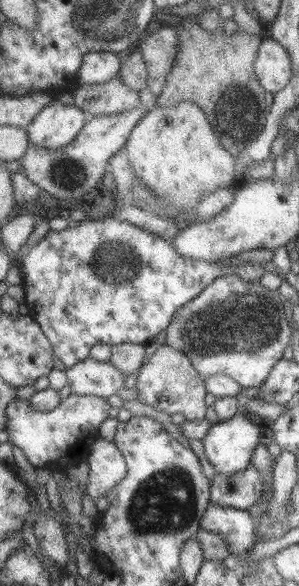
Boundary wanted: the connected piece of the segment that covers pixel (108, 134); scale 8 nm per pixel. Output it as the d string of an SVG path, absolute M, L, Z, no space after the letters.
M140 102L139 107L118 115L89 117L79 135L69 145L57 149L42 148L30 143L18 160L20 171L29 181L45 189L59 201L84 200L109 170L110 157L125 147L133 128L149 111L151 110Z

